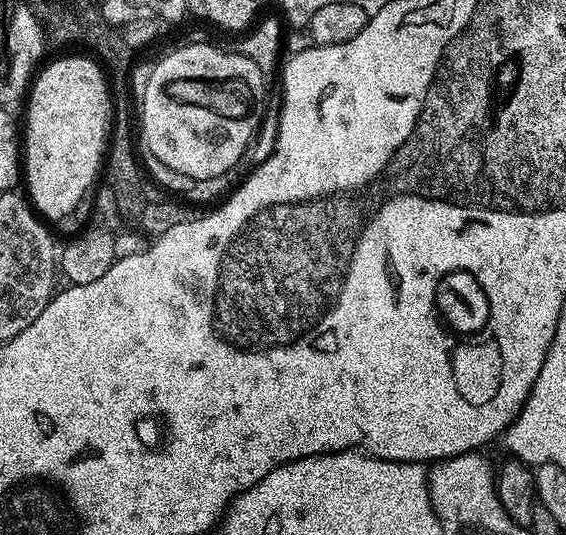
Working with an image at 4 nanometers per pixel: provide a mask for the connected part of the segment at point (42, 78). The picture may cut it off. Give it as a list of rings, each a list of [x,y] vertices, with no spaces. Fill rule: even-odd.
[[[60,58],[45,65],[35,75],[26,98],[28,123],[22,126],[22,178],[26,186],[28,182],[26,194],[31,205],[45,219],[59,220],[78,205],[78,200],[89,197],[88,189],[96,173],[101,173],[110,145],[110,82],[101,63],[88,58]]]

